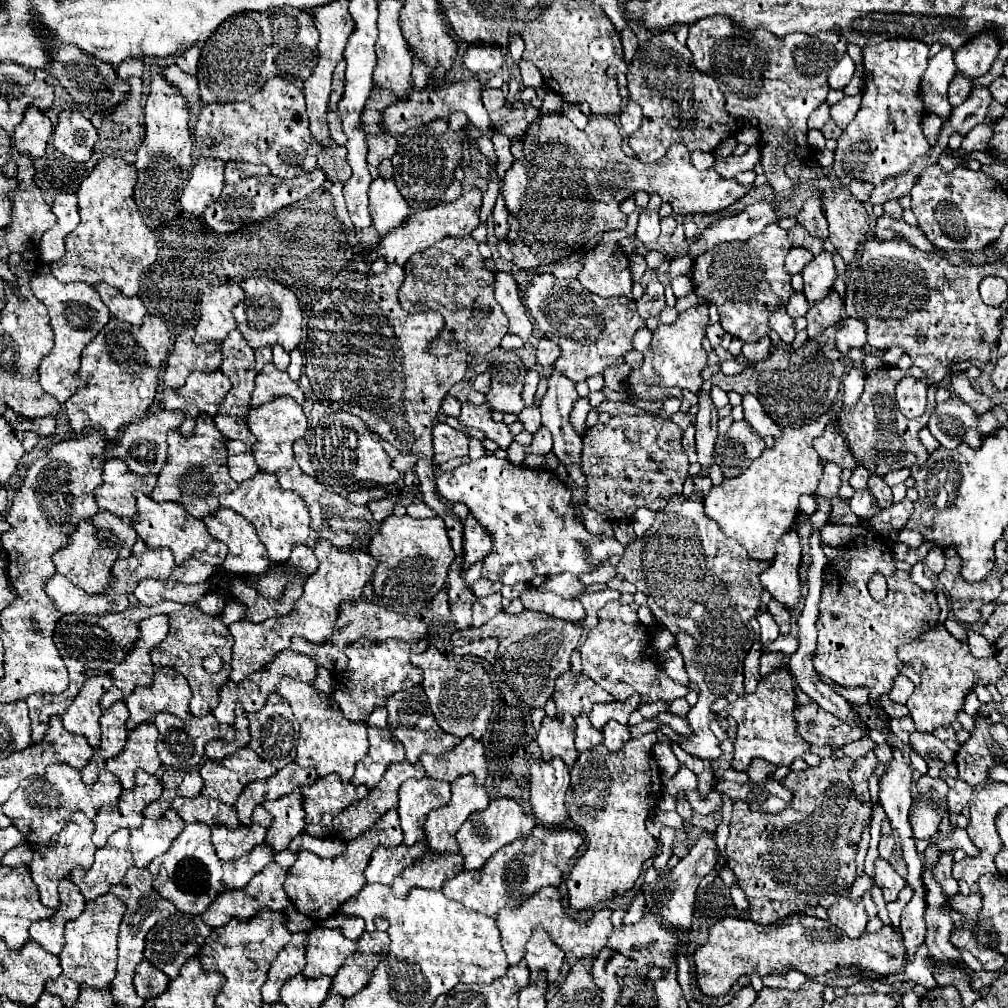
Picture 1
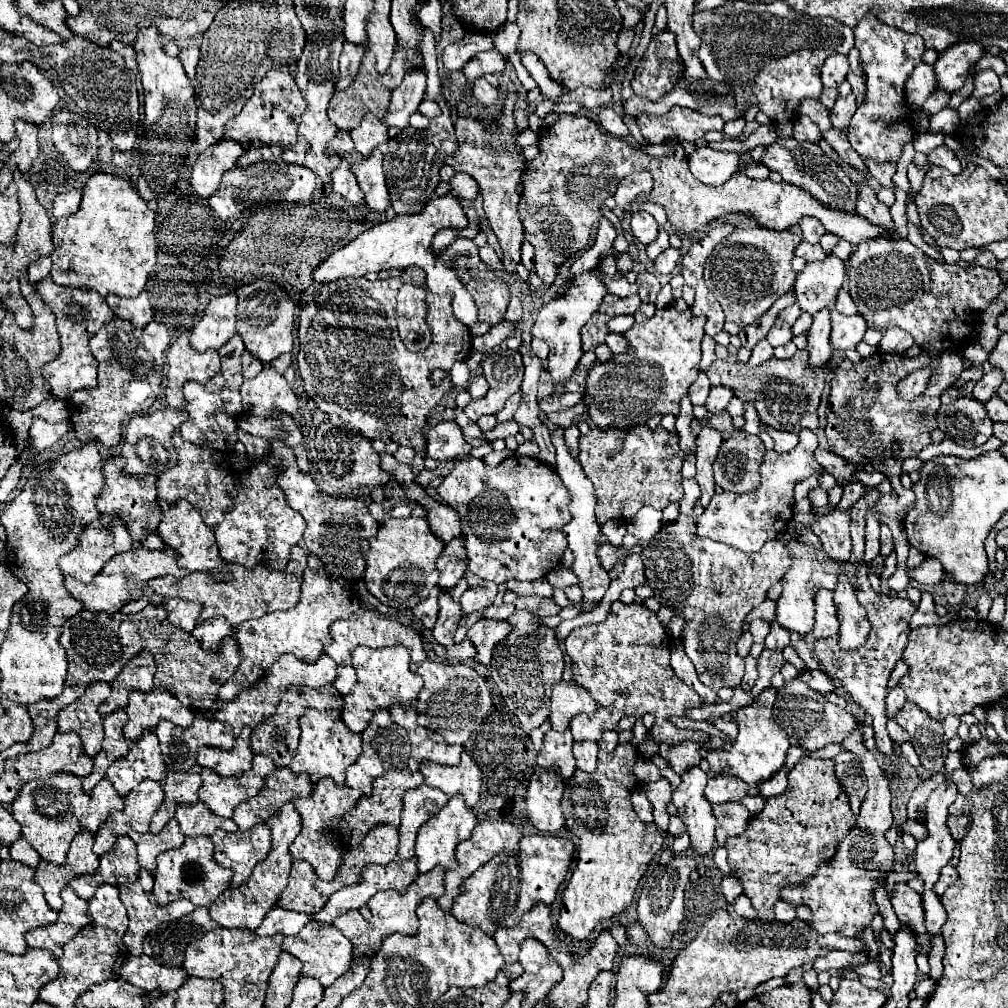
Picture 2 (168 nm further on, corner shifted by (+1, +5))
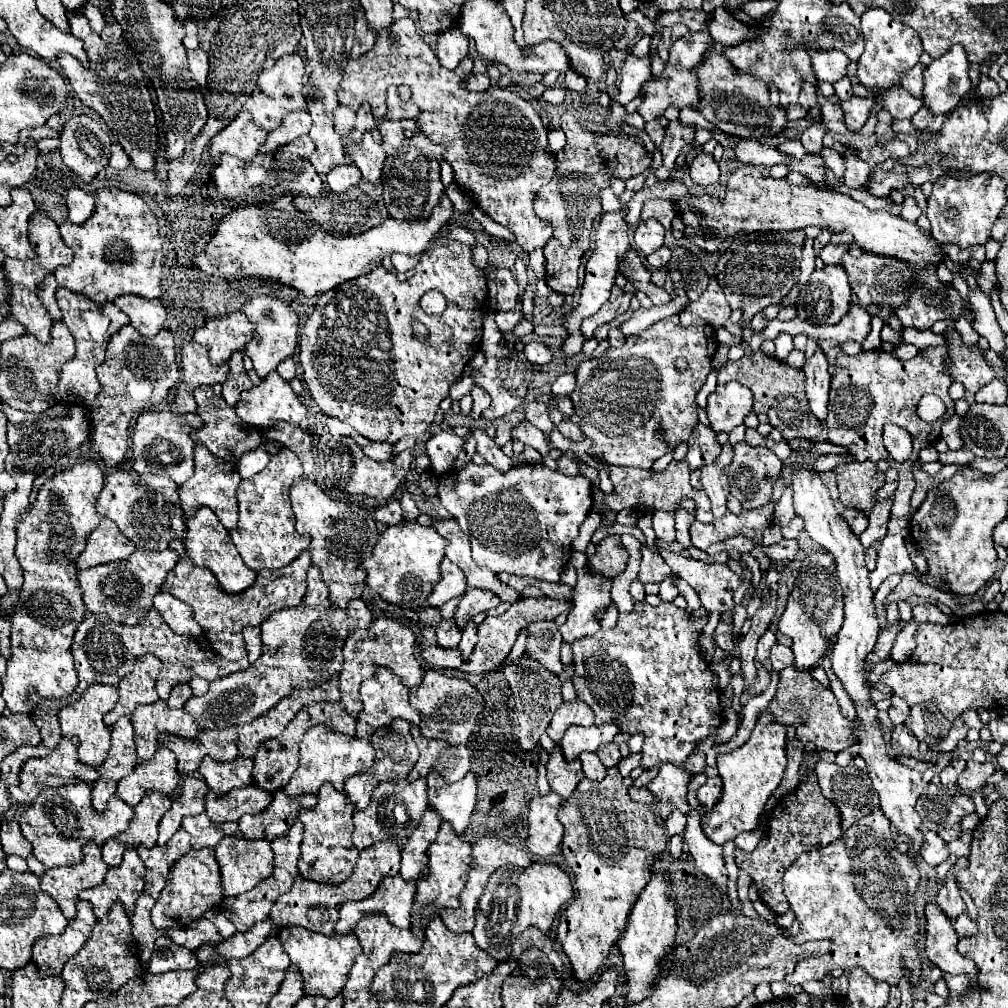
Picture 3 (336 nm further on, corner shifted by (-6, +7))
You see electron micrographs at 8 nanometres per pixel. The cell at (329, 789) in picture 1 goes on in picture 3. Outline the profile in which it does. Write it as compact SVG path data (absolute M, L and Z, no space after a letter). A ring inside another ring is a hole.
M324 783L318 791L318 803L314 809L306 809L300 813L298 821L304 825L304 839L302 839L302 855L298 861L300 877L316 881L316 883L330 883L340 885L344 883L356 865L358 851L352 845L352 813L354 807L344 799L340 791L332 785Z

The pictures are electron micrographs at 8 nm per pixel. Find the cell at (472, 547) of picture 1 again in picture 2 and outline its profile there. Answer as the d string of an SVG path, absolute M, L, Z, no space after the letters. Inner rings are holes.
M455 537L441 557L437 559L437 569L441 573L439 577L439 587L441 589L451 589L455 583L465 575L467 569L467 549L465 549L465 537Z

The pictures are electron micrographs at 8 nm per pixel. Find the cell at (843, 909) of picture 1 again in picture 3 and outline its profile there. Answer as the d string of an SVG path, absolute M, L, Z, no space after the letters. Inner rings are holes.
M880 809L854 823L832 845L800 855L784 873L784 895L800 921L800 933L792 941L830 939L832 945L824 959L798 963L786 981L802 985L812 979L820 981L836 967L862 967L896 987L906 977L914 989L922 979L922 959L916 947L920 925L914 905L918 883L918 867L896 851L888 819ZM904 969L910 973L906 975Z

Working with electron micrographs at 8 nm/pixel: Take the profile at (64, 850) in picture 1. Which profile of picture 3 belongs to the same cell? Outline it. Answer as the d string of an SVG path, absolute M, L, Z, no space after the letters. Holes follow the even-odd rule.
M84 845L84 861L72 867L54 867L48 869L42 877L42 889L48 893L58 907L62 909L66 919L76 917L76 899L82 889L96 887L104 881L108 865L102 861L102 853L98 845Z

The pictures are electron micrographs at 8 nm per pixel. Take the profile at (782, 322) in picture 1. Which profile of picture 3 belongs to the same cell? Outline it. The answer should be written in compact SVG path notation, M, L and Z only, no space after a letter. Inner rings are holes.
M780 333L776 339L776 359L784 361L788 357L788 353L792 351L792 335L786 335L786 333Z

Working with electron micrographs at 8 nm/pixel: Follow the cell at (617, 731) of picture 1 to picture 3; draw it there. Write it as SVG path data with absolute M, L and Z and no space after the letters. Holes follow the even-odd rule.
M608 743L608 745L602 745L600 749L598 749L598 759L600 759L600 763L604 765L604 767L616 767L618 763L620 763L620 751L618 751L618 743Z

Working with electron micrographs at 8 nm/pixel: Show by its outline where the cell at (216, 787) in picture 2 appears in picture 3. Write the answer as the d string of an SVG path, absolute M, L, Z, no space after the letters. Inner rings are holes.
M256 785L244 789L232 789L224 797L216 797L212 791L206 797L206 815L214 823L238 821L244 813L262 813L272 803L272 795Z

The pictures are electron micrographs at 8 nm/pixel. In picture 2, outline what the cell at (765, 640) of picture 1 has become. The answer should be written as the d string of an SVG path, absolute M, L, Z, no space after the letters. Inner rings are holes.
M755 619L749 627L751 635L753 635L753 647L751 647L751 655L753 657L759 657L761 651L765 649L765 637L769 633L769 623L763 621L763 619Z

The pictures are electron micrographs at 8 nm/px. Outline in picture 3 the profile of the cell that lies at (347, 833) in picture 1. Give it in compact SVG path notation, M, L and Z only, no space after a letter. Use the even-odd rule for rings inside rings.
M406 779L380 783L372 793L372 803L366 809L354 813L354 847L362 851L378 841L394 841L398 845L404 845L406 839L412 835L412 829L416 829L416 825L420 823L426 809L426 779L418 779L414 783L408 783Z

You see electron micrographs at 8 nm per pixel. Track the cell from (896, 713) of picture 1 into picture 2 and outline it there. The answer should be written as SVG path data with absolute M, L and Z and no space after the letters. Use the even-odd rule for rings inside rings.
M909 701L897 711L895 719L909 731L911 743L921 759L921 767L935 773L945 773L945 759L949 749L941 723L925 715L923 709Z

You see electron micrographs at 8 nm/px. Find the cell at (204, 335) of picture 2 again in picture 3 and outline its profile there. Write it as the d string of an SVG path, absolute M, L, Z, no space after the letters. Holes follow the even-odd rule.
M230 313L226 317L208 321L194 333L192 339L210 349L208 355L212 365L222 365L232 357L232 353L242 351L252 335L254 325L244 313Z

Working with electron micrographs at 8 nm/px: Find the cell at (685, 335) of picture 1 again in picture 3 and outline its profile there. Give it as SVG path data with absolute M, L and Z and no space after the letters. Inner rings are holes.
M672 315L628 337L620 349L610 347L604 355L582 361L576 369L576 389L570 399L574 413L580 417L582 435L592 439L586 453L610 465L650 469L658 457L678 443L686 443L698 423L696 393L712 369L710 361L716 349L716 333L706 321L684 329L678 315ZM678 357L688 361L684 373L674 367ZM656 431L664 431L664 437L656 437Z

